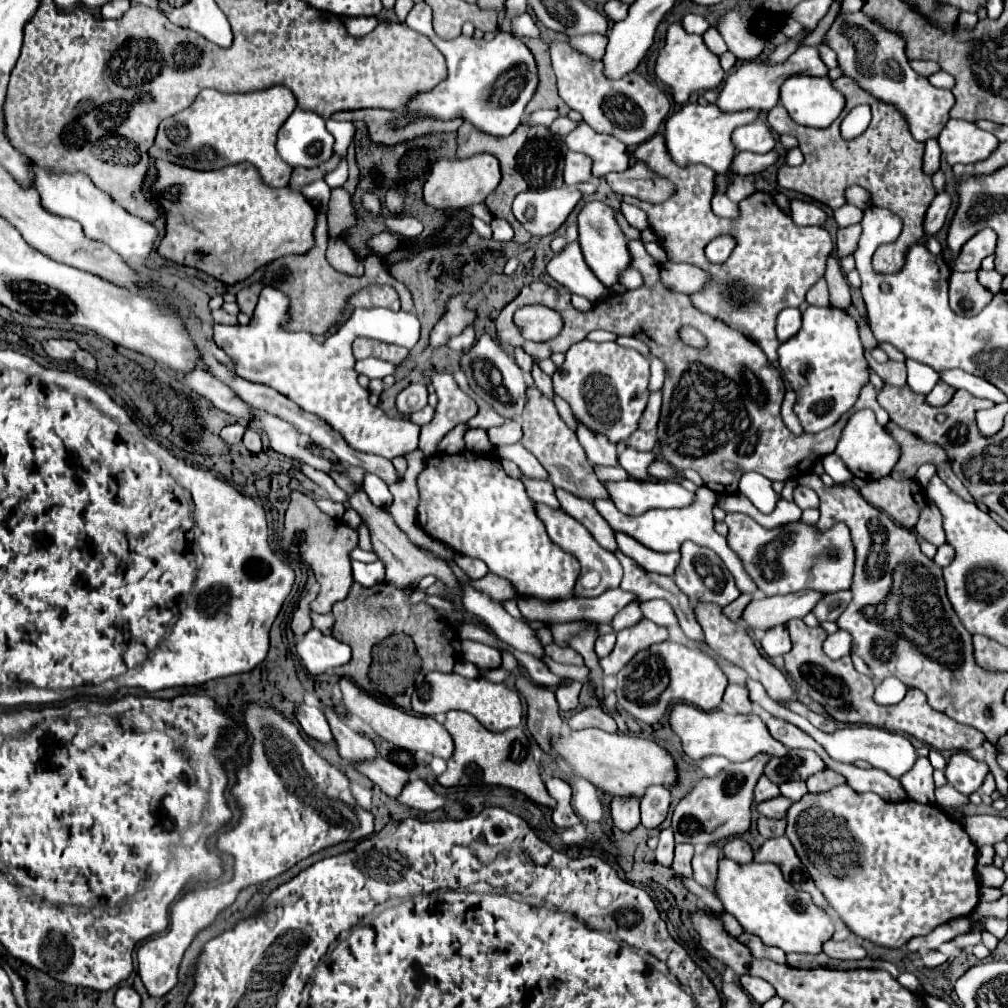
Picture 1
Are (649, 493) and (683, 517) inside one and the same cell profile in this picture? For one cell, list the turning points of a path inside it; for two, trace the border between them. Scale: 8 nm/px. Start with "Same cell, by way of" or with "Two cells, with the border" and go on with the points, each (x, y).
Two cells, with the border (610, 499), (623, 514), (633, 517), (640, 516), (651, 508), (686, 508), (693, 505), (696, 498), (695, 493)

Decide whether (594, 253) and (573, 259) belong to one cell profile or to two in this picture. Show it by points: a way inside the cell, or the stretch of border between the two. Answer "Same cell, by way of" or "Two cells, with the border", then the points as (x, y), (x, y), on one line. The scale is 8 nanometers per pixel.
Two cells, with the border (578, 241), (587, 266), (610, 289)

